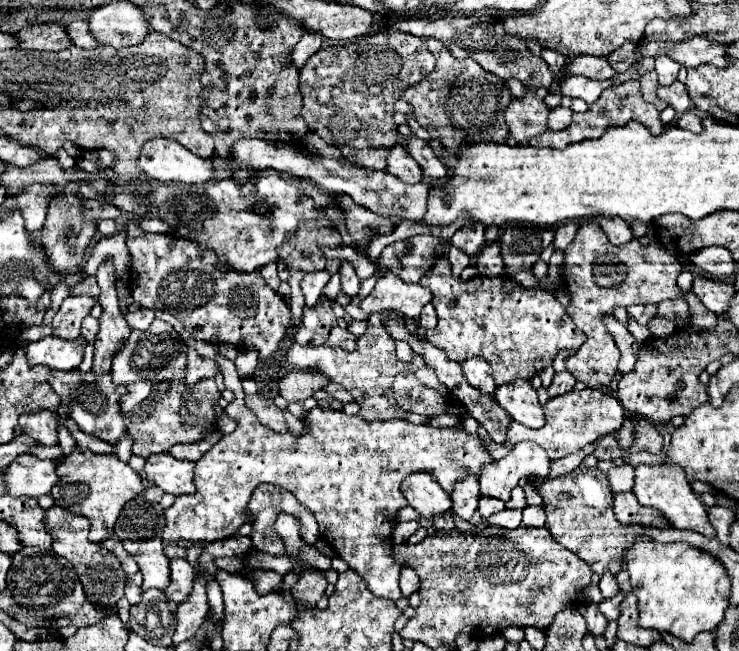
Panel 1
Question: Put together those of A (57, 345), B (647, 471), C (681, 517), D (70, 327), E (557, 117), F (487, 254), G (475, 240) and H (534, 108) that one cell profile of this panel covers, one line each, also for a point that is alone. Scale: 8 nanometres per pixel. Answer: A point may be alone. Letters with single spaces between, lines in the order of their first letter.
A
B C
D
E
F
G
H

